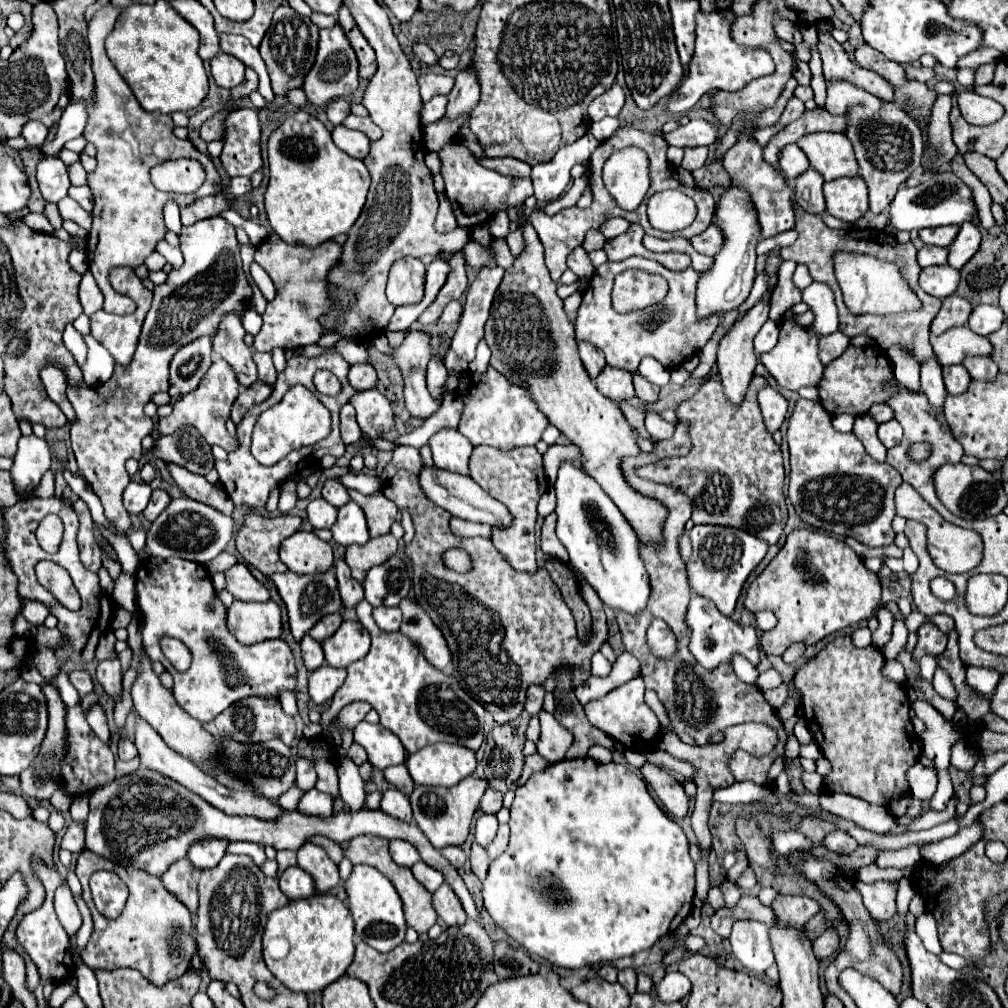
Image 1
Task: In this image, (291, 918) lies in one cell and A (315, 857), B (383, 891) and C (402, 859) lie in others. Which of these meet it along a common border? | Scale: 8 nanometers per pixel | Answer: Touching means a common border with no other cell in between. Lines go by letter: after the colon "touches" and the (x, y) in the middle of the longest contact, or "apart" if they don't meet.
A: touches (313, 881)
B: touches (353, 921)
C: apart

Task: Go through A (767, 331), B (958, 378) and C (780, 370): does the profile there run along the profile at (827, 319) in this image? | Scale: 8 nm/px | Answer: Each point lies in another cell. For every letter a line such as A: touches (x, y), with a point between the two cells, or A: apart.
A: apart
B: apart
C: touches (814, 331)

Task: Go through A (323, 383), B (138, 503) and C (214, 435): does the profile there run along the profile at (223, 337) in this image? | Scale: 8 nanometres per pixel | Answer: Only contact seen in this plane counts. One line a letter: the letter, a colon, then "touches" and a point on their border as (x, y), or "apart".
A: apart
B: apart
C: touches (230, 367)

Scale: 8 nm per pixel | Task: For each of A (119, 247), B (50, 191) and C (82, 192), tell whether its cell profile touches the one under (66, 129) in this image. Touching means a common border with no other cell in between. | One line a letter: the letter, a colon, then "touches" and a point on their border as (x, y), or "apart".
A: touches (87, 120)
B: touches (50, 155)
C: apart

